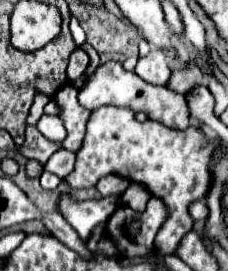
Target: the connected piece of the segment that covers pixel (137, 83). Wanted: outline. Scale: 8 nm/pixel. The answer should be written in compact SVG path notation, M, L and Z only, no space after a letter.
M106 62L98 66L98 70L88 78L86 86L80 90L78 100L86 110L100 106L122 106L122 108L130 108L132 112L146 112L150 120L162 122L164 126L174 130L186 130L190 126L190 114L186 116L184 94L172 92L166 86L154 86L142 80L136 72L126 72L120 62Z

